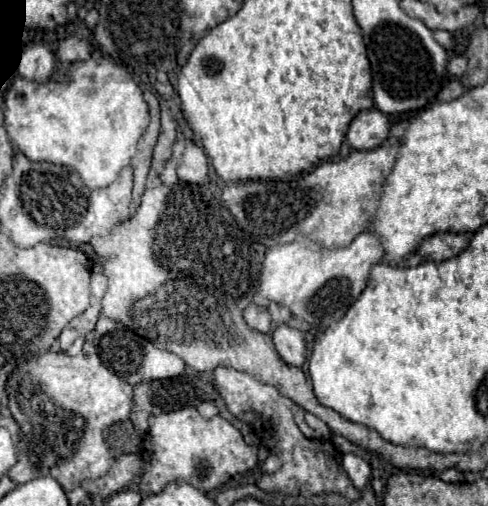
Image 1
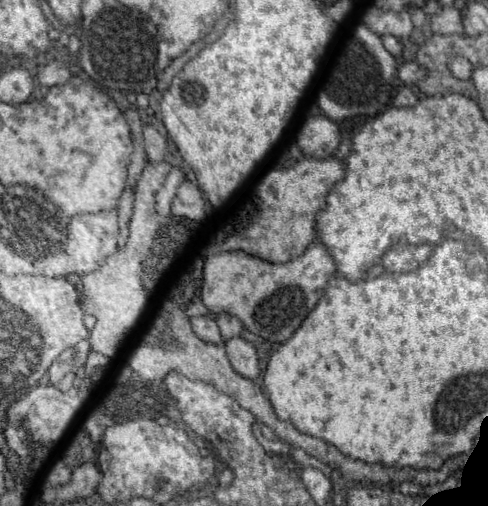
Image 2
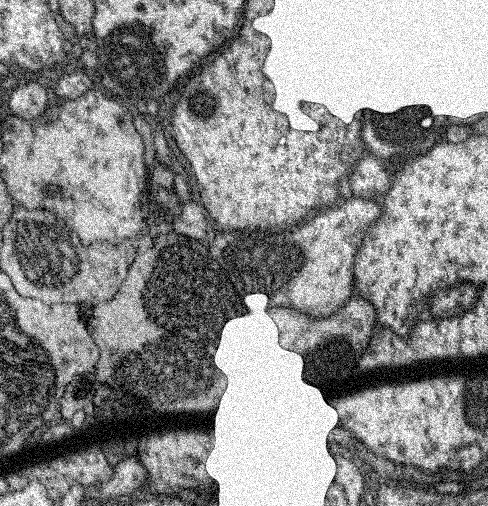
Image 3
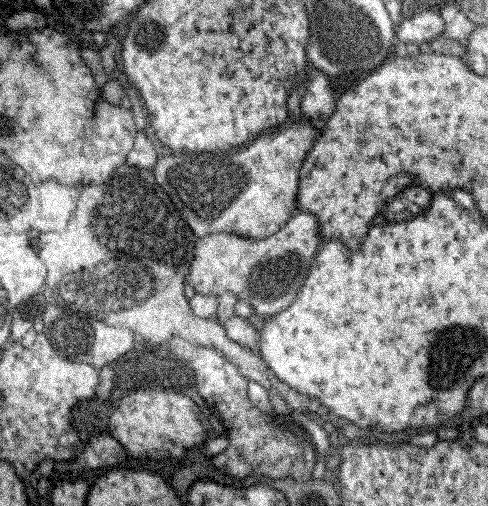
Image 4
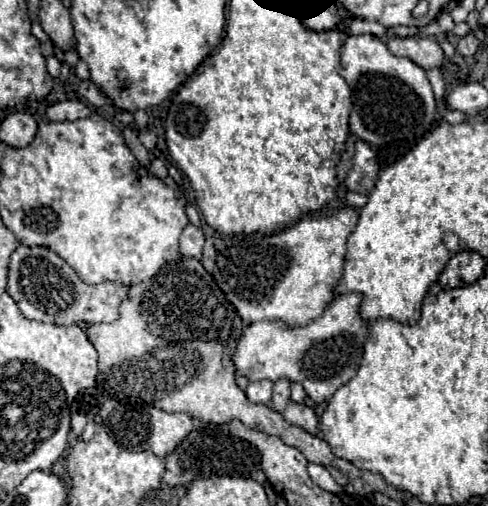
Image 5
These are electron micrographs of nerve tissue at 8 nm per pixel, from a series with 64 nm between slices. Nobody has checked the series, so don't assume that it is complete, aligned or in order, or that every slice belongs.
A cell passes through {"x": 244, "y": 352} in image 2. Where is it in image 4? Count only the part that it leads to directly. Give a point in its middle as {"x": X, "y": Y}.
{"x": 239, "y": 330}

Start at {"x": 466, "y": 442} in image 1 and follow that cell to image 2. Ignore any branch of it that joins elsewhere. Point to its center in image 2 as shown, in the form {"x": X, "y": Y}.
{"x": 403, "y": 371}

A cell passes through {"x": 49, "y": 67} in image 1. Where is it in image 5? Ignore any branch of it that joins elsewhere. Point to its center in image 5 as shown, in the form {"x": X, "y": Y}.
{"x": 18, "y": 131}

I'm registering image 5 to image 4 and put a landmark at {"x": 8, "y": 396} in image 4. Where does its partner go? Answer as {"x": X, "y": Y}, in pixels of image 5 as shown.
{"x": 71, "y": 489}

